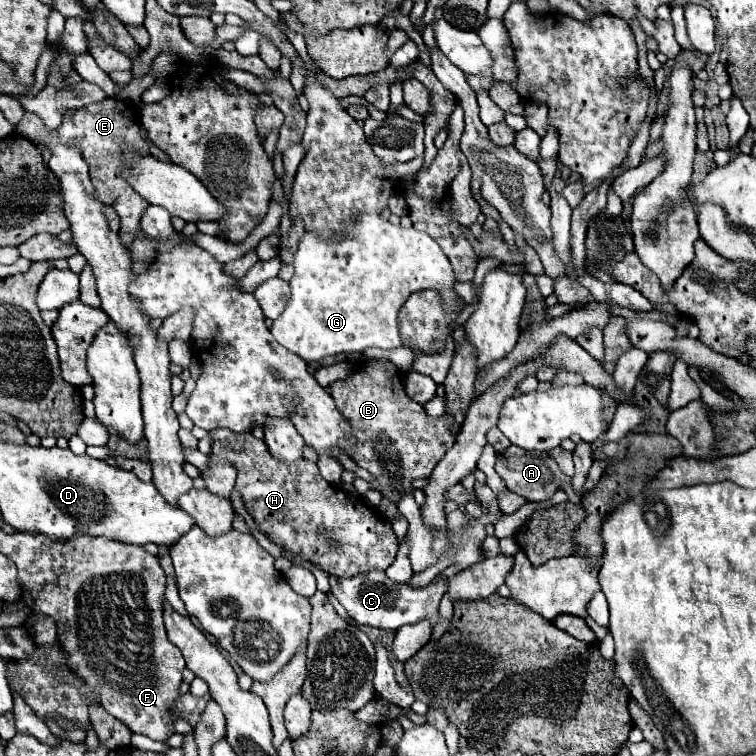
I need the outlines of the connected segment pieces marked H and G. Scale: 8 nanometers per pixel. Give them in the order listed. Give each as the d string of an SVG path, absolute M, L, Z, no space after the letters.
M216 428L210 436L214 438L212 454L226 458L236 468L236 490L242 494L246 510L274 544L298 552L324 572L342 578L372 568L386 570L394 562L398 542L392 528L386 528L360 496L352 500L338 486L326 482L316 462L306 458L290 464L278 460L268 452L266 442L256 440L252 432Z
M368 212L356 214L348 220L342 234L346 238L340 240L338 236L322 238L314 230L304 232L298 250L294 252L294 276L290 280L292 296L282 316L274 320L270 328L272 336L290 352L298 354L306 362L316 362L324 356L340 352L364 352L370 346L382 350L400 348L404 346L404 340L400 336L398 312L414 292L436 290L444 300L444 308L450 312L456 310L458 294L454 292L456 278L452 264L426 232L420 232L414 226L406 228L392 224L380 212Z

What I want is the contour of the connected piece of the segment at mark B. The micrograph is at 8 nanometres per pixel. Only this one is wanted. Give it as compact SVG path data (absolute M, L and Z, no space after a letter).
M388 360L360 364L346 380L332 382L330 394L338 412L344 414L352 426L354 448L350 458L374 476L386 500L398 504L402 496L412 494L414 480L432 474L434 466L456 442L458 430L454 416L444 414L432 418L424 406L410 400L404 392L404 374L400 374L396 366L386 364Z

